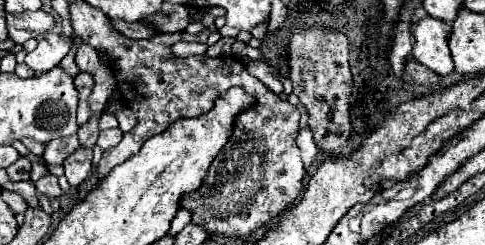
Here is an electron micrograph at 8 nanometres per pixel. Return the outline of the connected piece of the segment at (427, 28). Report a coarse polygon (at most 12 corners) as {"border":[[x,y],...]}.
{"border":[[432,16],[412,24],[412,56],[440,76],[454,70],[452,26]]}

